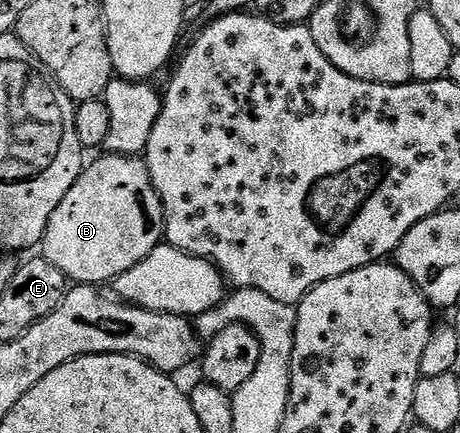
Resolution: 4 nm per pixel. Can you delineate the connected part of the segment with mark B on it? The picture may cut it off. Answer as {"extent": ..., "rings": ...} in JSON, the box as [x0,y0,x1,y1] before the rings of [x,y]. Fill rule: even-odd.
{"extent":[41,154,164,284],"rings":[[[107,154],[95,163],[88,165],[78,180],[65,192],[65,200],[57,204],[57,212],[47,225],[41,243],[42,257],[48,258],[53,265],[61,268],[61,272],[68,280],[75,284],[103,284],[114,283],[121,272],[129,272],[133,264],[141,264],[153,248],[157,248],[164,241],[163,202],[155,185],[150,178],[146,161],[139,156],[125,154]]]}

